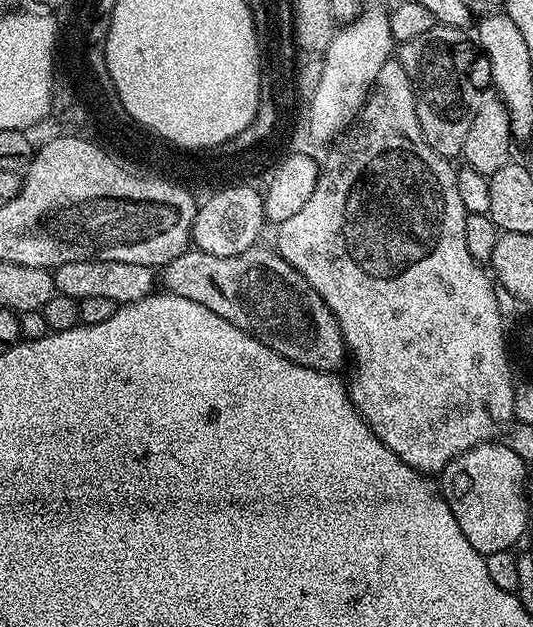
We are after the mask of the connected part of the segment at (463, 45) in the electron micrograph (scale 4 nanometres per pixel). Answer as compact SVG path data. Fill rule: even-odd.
M433 24L430 31L423 35L403 42L398 49L398 59L410 75L410 83L414 87L414 99L418 111L418 123L424 136L424 142L438 155L449 159L456 159L463 154L466 134L470 132L470 119L474 119L478 96L472 86L472 77L468 74L468 68L472 65L472 45L468 42L469 34L462 29Z

